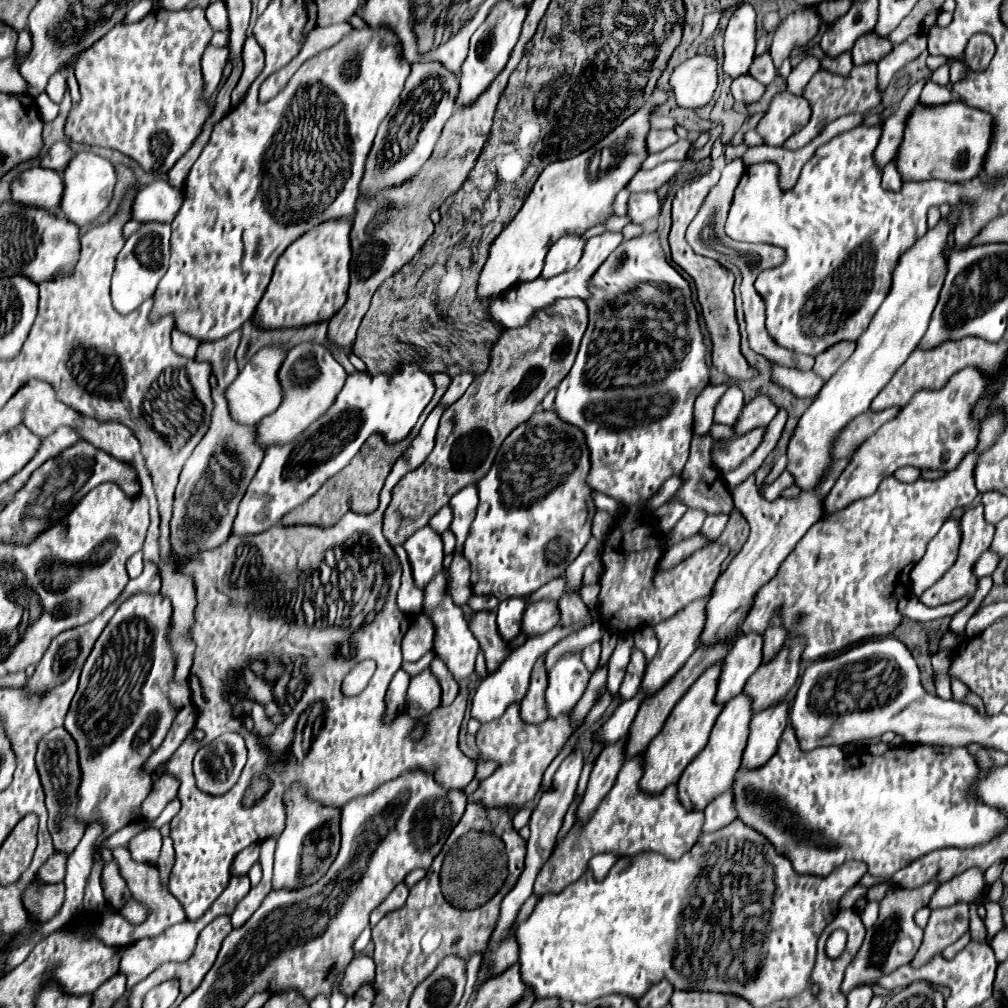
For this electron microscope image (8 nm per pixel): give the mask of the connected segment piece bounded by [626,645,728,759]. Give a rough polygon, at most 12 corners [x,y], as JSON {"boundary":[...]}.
{"boundary":[[724,645],[698,649],[660,691],[644,699],[628,733],[628,759],[644,753],[680,697]]}

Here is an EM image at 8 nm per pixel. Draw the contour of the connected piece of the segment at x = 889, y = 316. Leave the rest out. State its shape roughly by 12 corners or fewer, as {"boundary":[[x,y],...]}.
{"boundary":[[940,221],[898,261],[852,357],[802,415],[788,471],[812,489],[840,431],[918,347],[946,277]]}

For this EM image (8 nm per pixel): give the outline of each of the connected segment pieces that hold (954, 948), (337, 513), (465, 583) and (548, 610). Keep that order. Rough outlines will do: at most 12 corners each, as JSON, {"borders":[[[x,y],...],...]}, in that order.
{"borders":[[[970,931],[952,943],[942,952],[943,957],[953,959],[958,952],[968,945]],[[370,437],[356,457],[282,525],[334,525],[374,513],[410,447]],[[460,549],[448,567],[446,589],[458,607],[468,605],[470,565]],[[558,601],[528,603],[522,633],[540,635],[560,621]]]}

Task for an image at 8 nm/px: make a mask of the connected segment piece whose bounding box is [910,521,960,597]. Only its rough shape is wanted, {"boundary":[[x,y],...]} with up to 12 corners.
{"boundary":[[946,521],[912,569],[920,597],[956,561],[960,523]]}

